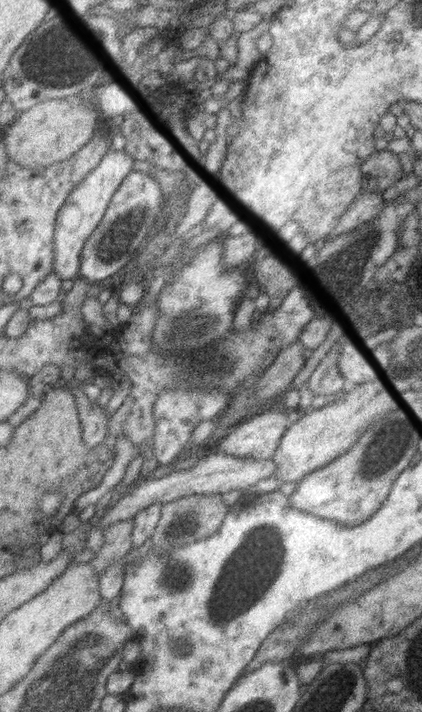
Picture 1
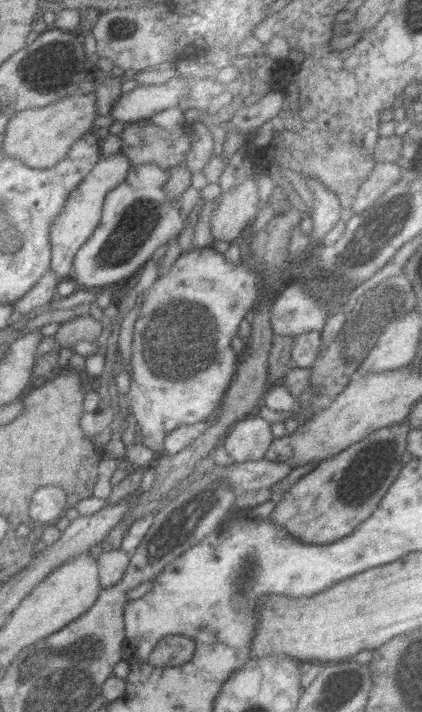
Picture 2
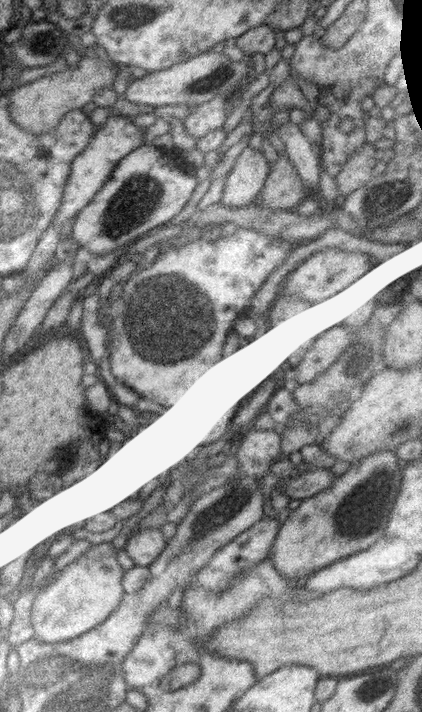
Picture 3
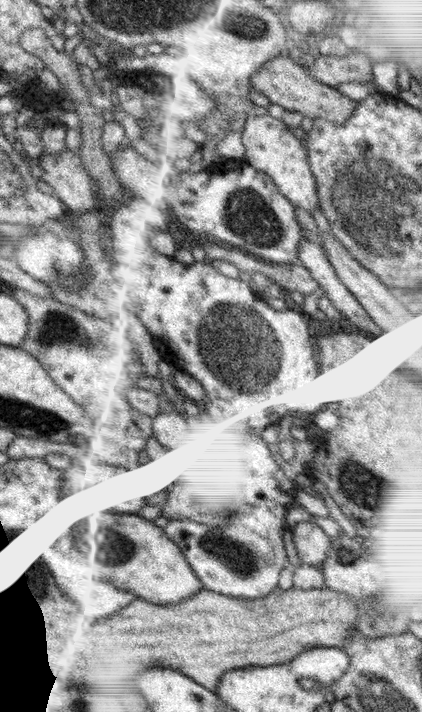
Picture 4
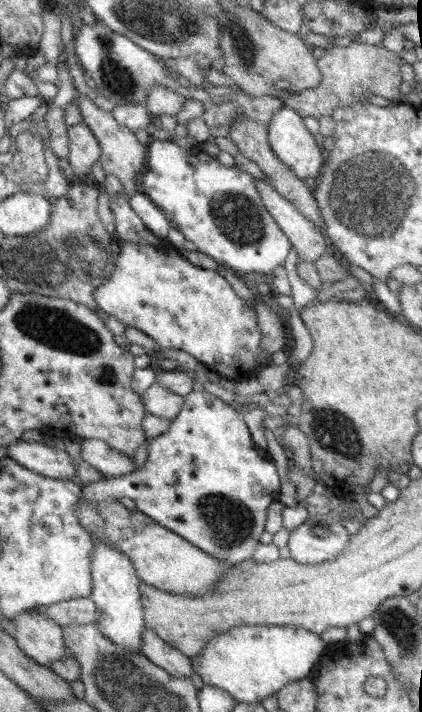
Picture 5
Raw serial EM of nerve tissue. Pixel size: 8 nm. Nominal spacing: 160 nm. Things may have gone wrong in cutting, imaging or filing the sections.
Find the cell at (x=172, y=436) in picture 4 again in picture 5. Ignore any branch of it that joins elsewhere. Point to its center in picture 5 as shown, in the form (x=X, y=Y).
(x=158, y=402)

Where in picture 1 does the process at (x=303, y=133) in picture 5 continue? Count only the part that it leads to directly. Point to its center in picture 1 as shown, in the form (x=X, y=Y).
(x=86, y=204)

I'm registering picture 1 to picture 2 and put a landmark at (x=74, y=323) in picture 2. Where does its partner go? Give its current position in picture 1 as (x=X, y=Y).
(x=85, y=313)

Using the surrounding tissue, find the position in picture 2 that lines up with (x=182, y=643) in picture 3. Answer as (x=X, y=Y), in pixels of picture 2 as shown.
(x=168, y=619)

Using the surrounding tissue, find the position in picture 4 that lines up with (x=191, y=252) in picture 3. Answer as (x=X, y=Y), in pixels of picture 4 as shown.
(x=209, y=276)

